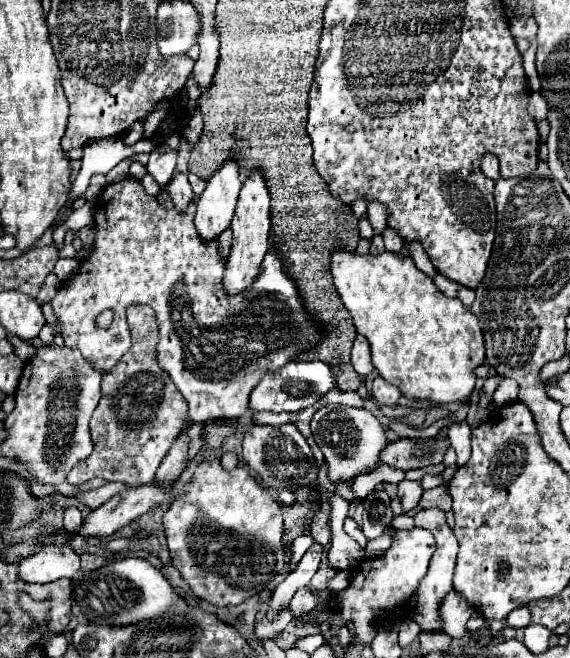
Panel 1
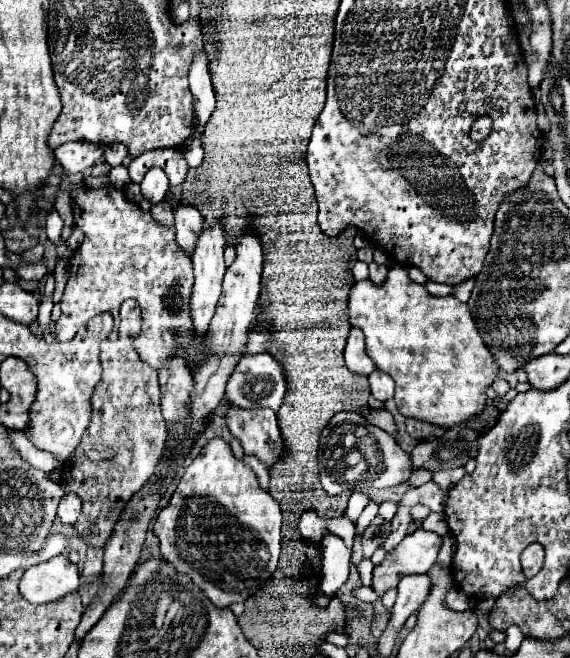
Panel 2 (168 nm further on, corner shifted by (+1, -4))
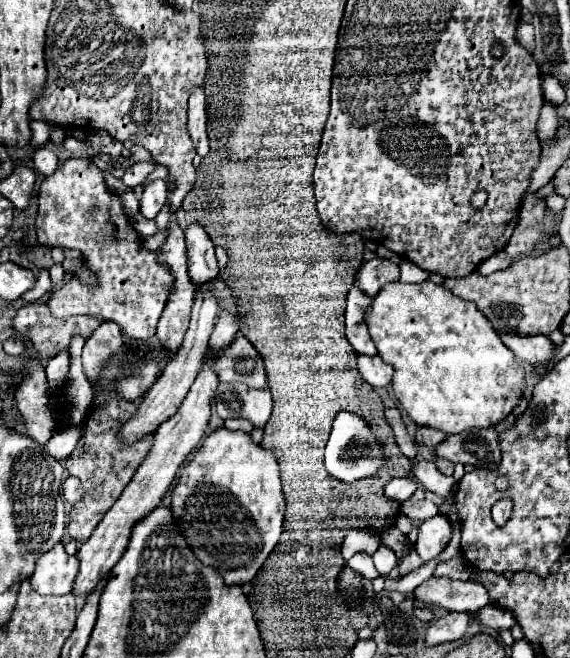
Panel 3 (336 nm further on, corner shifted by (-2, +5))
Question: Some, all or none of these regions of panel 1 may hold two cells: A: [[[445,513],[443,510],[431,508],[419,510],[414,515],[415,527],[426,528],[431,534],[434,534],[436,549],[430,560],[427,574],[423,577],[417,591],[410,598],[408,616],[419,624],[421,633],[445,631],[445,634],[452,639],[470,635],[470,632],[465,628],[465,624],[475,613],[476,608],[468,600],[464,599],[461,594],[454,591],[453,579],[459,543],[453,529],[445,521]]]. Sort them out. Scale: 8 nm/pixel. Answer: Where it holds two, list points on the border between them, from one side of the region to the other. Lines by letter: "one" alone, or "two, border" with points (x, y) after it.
A: two, border (453, 591), (439, 606), (444, 630)

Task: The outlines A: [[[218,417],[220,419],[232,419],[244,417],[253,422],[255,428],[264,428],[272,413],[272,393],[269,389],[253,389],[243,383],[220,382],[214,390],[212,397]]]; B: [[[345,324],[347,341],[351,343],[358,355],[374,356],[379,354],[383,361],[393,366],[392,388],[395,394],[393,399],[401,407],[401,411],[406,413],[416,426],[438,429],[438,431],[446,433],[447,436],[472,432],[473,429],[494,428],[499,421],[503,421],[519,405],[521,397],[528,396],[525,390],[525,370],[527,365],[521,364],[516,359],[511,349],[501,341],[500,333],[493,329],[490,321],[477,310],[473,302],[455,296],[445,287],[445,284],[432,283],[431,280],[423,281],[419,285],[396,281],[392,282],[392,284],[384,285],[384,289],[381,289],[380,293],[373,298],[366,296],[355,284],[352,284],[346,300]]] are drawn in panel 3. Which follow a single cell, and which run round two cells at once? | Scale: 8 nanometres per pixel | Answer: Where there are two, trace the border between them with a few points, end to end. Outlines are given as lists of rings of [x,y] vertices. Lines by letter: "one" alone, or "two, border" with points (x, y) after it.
A: one
B: two, border (372, 298), (371, 304), (366, 310), (364, 320), (369, 336), (378, 353)

